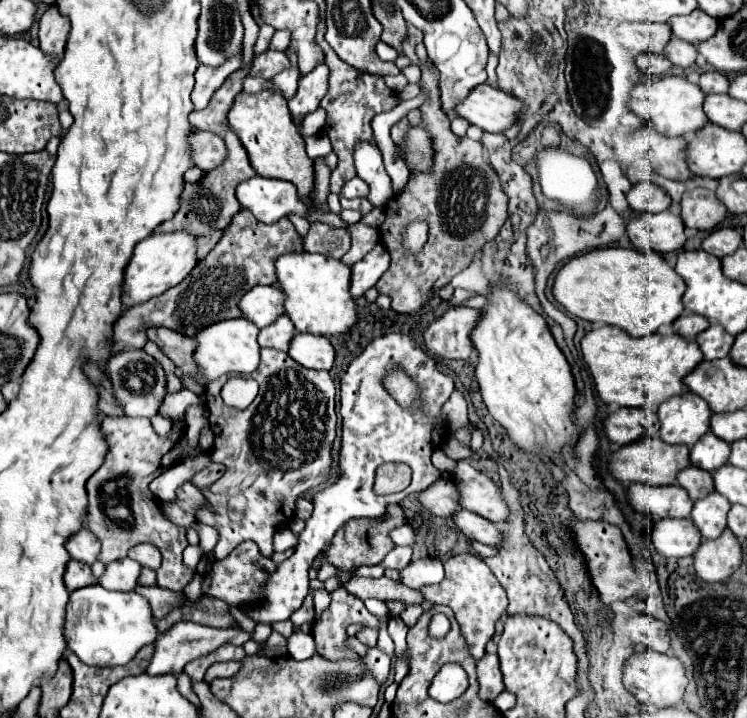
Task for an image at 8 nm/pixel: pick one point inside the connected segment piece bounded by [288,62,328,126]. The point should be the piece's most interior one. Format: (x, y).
(311, 88)

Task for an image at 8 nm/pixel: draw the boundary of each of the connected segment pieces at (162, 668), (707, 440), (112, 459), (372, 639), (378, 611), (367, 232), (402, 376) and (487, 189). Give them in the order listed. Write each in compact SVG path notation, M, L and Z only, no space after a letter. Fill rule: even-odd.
M178 622L174 624L168 632L160 634L156 640L156 652L154 658L146 670L150 676L162 676L162 674L180 674L184 666L196 658L202 658L204 654L210 654L212 650L218 650L224 644L238 644L242 646L244 642L250 640L250 634L244 630L232 630L232 628L212 628L212 626L202 626L194 622Z
M708 432L690 450L690 460L692 460L692 466L714 472L728 462L728 454L730 454L730 444L716 438L712 432Z
M104 418L102 432L110 446L108 458L102 468L88 480L88 520L84 522L88 530L92 530L102 542L102 552L98 556L100 562L110 564L114 560L126 558L128 550L136 544L148 542L154 544L162 554L161 567L156 571L157 585L172 590L184 590L188 582L196 576L196 572L182 562L182 552L188 546L186 528L172 524L164 518L164 512L150 492L150 482L162 472L172 468L184 458L186 434L176 432L174 428L166 436L158 436L150 426L148 418Z
M364 628L362 632L356 634L356 638L358 638L362 644L376 646L376 642L378 642L378 630L376 630L376 628Z
M372 598L365 600L364 604L369 612L377 616L380 620L384 621L389 617L390 612L385 602Z
M352 224L350 228L350 234L352 234L352 248L350 248L350 252L342 258L342 262L344 264L348 264L348 266L352 266L352 264L356 264L358 260L362 260L372 248L374 248L374 244L378 242L378 230L374 230L374 228L370 228L370 226L364 226L364 224Z
M402 370L390 372L384 380L384 386L398 400L398 404L402 404L402 406L414 406L416 404L418 386L406 376L406 372L402 372Z
M424 68L420 86L428 92L426 102L420 106L420 124L434 140L434 172L412 174L404 192L384 206L386 220L380 226L380 238L392 256L392 264L378 280L376 288L392 298L392 308L396 312L404 314L420 310L450 282L450 278L466 270L474 260L474 254L480 252L486 242L496 238L508 218L508 198L502 192L496 172L482 158L482 144L462 144L450 130L450 118L440 108L438 74L434 74L432 68ZM414 220L428 222L428 240L420 252L410 254L402 244L402 234Z

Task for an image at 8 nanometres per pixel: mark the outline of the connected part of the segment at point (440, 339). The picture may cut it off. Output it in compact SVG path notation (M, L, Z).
M450 308L442 318L434 320L424 332L428 350L440 358L468 360L474 354L470 334L476 328L478 320L480 310L476 308Z

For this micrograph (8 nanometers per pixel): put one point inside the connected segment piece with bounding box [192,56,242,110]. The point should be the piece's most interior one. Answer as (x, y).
(207, 80)

